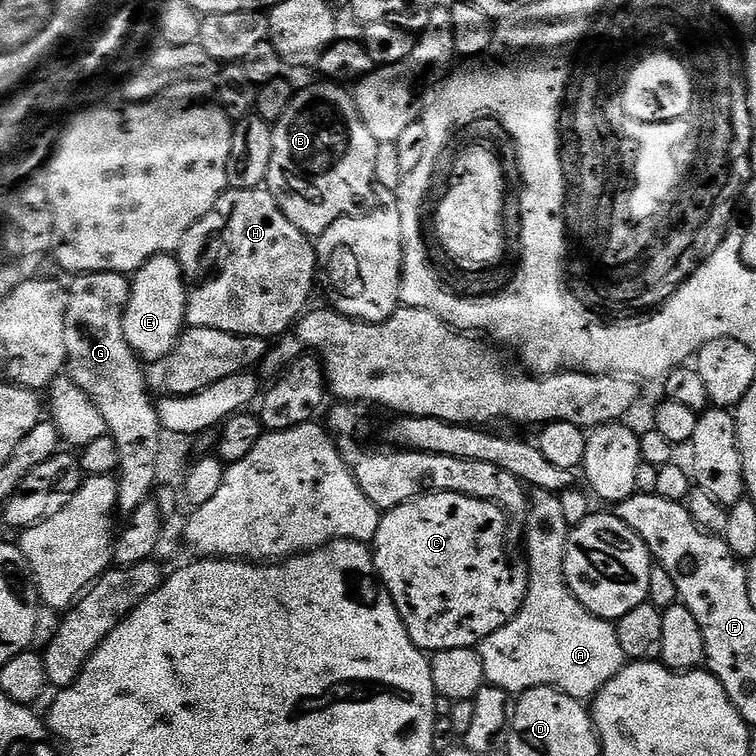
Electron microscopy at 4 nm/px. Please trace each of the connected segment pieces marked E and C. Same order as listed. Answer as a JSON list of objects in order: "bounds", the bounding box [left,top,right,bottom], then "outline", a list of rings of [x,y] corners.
[{"bounds":[124,254,188,362],"outline":[[[172,254],[150,258],[134,273],[130,283],[132,289],[130,290],[128,305],[124,311],[126,342],[132,347],[133,352],[140,357],[141,361],[156,360],[156,362],[163,362],[186,327],[184,315],[188,301],[188,287],[184,285],[184,271],[180,269],[179,259]]]},{"bounds":[370,490,528,653],"outline":[[[435,490],[425,491],[381,515],[376,536],[370,542],[372,564],[380,583],[392,596],[410,638],[425,653],[476,648],[520,612],[528,593],[528,574],[508,561],[504,549],[508,523],[503,507],[491,500]]]}]

